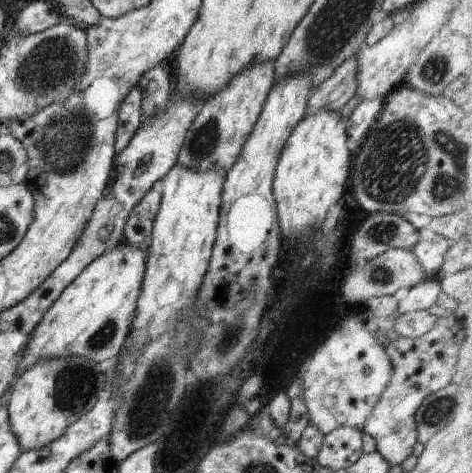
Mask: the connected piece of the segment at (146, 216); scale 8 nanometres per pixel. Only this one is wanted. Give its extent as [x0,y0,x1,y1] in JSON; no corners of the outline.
[124,188,162,247]

